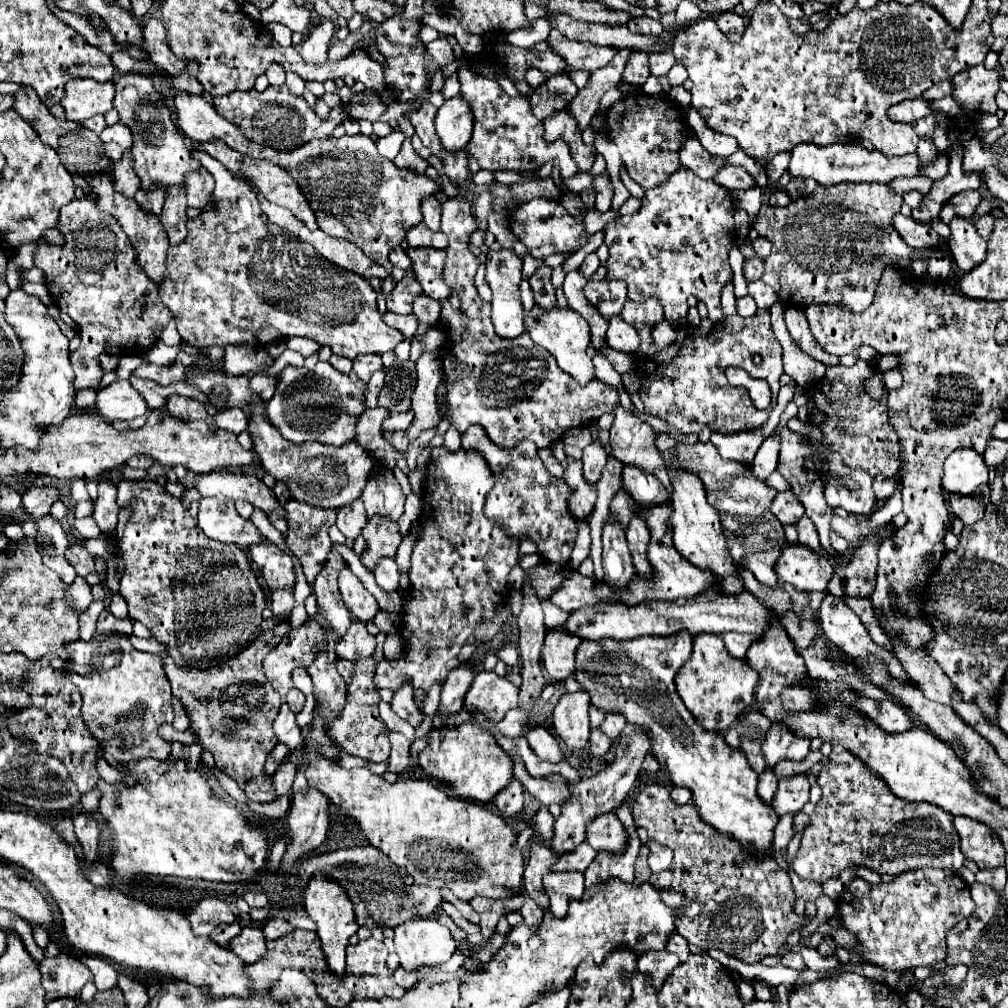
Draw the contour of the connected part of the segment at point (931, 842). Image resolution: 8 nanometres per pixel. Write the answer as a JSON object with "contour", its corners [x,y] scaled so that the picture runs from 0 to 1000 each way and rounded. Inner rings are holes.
{"contour":[[[828,739],[822,753],[824,757],[814,763],[811,771],[811,779],[816,785],[814,795],[797,826],[791,850],[785,854],[785,862],[795,872],[816,876],[822,870],[832,870],[834,862],[850,858],[880,868],[892,868],[912,860],[953,864],[957,850],[953,848],[951,828],[943,816],[945,809],[918,795],[892,795],[892,791],[888,791],[860,759],[846,751],[846,747],[840,747],[836,739]]]}

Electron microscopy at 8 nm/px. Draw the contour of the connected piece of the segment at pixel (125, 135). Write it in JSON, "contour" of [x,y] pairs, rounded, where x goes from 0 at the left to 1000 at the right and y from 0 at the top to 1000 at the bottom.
{"contour":[[[116,122],[112,126],[106,126],[100,134],[100,140],[104,144],[104,152],[112,158],[112,160],[118,160],[120,154],[130,148],[132,144],[132,136],[130,136],[130,128],[122,122]]]}

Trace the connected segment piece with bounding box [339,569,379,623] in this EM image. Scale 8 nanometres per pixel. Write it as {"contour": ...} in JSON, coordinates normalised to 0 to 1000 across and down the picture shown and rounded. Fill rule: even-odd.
{"contour":[[[340,564],[336,568],[336,584],[338,584],[340,596],[344,598],[350,612],[364,618],[374,610],[376,600],[374,600],[372,592],[360,582],[360,578],[346,564]]]}

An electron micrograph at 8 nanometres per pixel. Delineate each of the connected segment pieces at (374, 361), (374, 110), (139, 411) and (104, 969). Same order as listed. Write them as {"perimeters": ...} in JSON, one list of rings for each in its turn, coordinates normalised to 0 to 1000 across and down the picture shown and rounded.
{"perimeters":[[[[356,352],[352,358],[350,358],[350,368],[354,370],[354,374],[358,378],[366,378],[366,374],[372,370],[372,368],[378,368],[380,366],[380,360],[378,360],[378,352]]],[[[364,88],[360,92],[352,92],[346,98],[344,110],[346,110],[348,118],[364,118],[364,120],[372,122],[384,110],[384,104],[368,88]]],[[[112,378],[104,386],[96,388],[94,404],[96,410],[106,418],[128,418],[142,412],[146,406],[144,396],[140,396],[140,392],[130,384],[128,378]]],[[[80,947],[80,953],[94,967],[94,979],[98,983],[110,983],[116,979],[116,963],[104,951],[98,951],[92,947]]]]}

